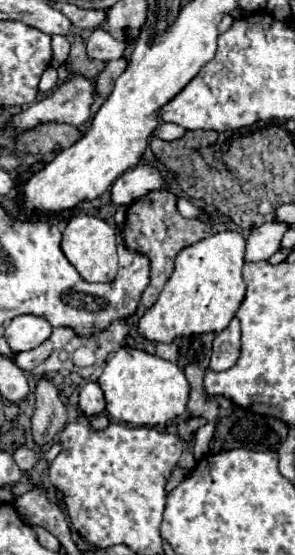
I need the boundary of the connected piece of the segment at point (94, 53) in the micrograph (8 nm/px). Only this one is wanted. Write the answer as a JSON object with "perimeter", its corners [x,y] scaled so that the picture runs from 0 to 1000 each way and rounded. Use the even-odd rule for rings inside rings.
{"perimeter":[[[319,52],[292,74],[292,92],[305,106],[339,106],[339,110],[380,110],[407,106],[420,95],[427,81],[414,74],[393,74],[366,56],[353,52]]]}

